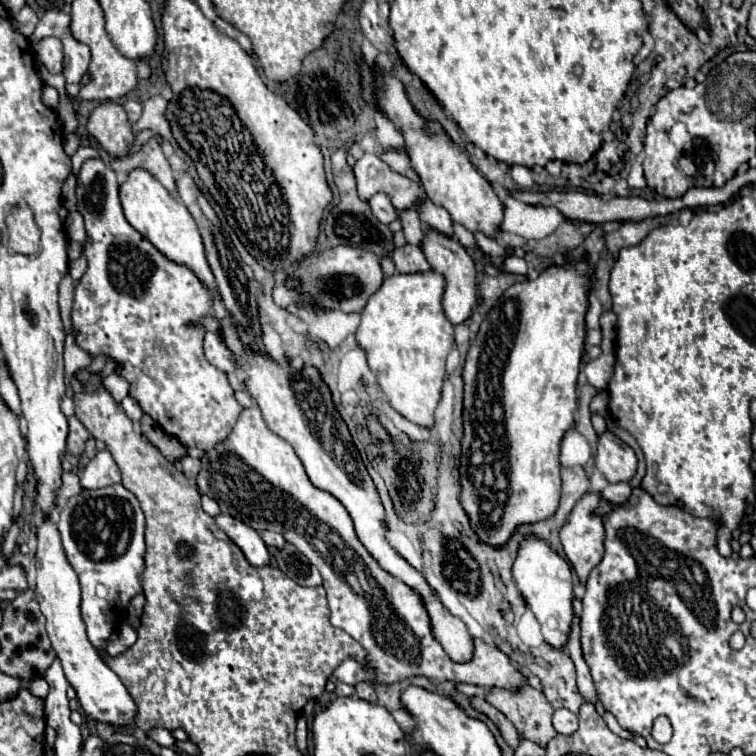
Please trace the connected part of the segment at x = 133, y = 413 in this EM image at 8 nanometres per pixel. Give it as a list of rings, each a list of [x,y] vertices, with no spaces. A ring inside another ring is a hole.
[[[127,395],[127,397],[121,401],[121,405],[123,405],[123,409],[125,409],[125,413],[127,413],[127,417],[129,417],[131,421],[139,421],[139,419],[141,419],[143,411],[141,411],[139,403],[137,403],[133,397]]]

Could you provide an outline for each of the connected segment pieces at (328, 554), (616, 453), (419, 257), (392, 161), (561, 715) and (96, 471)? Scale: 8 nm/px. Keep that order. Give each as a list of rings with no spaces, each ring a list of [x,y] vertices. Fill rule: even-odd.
[[[259,407],[243,409],[233,431],[229,433],[227,441],[215,445],[213,451],[207,451],[201,457],[201,471],[197,475],[197,487],[201,495],[211,497],[221,507],[221,513],[227,513],[245,525],[253,527],[255,531],[271,529],[275,533],[281,533],[287,543],[293,543],[299,553],[303,553],[321,573],[323,587],[327,591],[327,601],[331,609],[331,623],[343,631],[347,631],[365,651],[367,651],[367,669],[363,663],[359,663],[353,657],[347,657],[333,673],[337,681],[343,681],[347,685],[357,685],[361,681],[373,683],[373,685],[391,685],[397,681],[403,681],[407,677],[423,675],[431,681],[455,681],[455,683],[473,683],[473,685],[485,685],[485,687],[505,687],[505,689],[517,689],[521,683],[525,683],[525,675],[511,663],[511,659],[501,653],[495,645],[487,645],[481,639],[475,639],[475,657],[469,663],[453,663],[443,647],[435,641],[427,611],[419,599],[419,595],[407,587],[405,583],[393,579],[387,571],[383,571],[377,561],[369,555],[369,551],[361,545],[361,541],[355,535],[353,521],[345,507],[329,493],[317,489],[311,485],[301,459],[295,455],[293,447],[281,439],[279,435],[271,433],[261,417]],[[357,571],[363,571],[365,579],[357,577]]]
[[[607,431],[599,437],[595,467],[609,483],[629,483],[637,471],[637,457],[627,443]]]
[[[405,245],[395,249],[395,253],[391,255],[397,273],[417,273],[417,271],[429,271],[429,263],[423,255],[423,251],[417,245]]]
[[[387,151],[381,155],[381,159],[397,173],[413,179],[413,181],[419,181],[419,175],[411,169],[411,161],[409,161],[409,155],[405,151]]]
[[[557,709],[553,713],[553,727],[557,733],[571,735],[577,729],[577,715],[571,713],[569,709]]]
[[[99,451],[79,475],[83,489],[103,489],[107,485],[121,483],[121,473],[109,451]]]

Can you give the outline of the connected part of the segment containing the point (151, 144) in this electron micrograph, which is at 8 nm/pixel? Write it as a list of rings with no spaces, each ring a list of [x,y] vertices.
[[[149,139],[147,143],[141,145],[141,149],[131,155],[127,161],[125,161],[125,173],[129,173],[131,169],[145,169],[149,171],[165,189],[169,189],[169,193],[175,193],[175,177],[173,177],[173,171],[169,167],[169,161],[167,157],[163,155],[161,151],[161,145],[157,143],[157,139]]]

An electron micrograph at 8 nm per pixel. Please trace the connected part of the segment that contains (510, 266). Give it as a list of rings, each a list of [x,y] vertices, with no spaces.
[[[507,257],[501,271],[509,271],[509,273],[517,273],[517,275],[527,275],[527,261],[519,259],[519,257]]]

